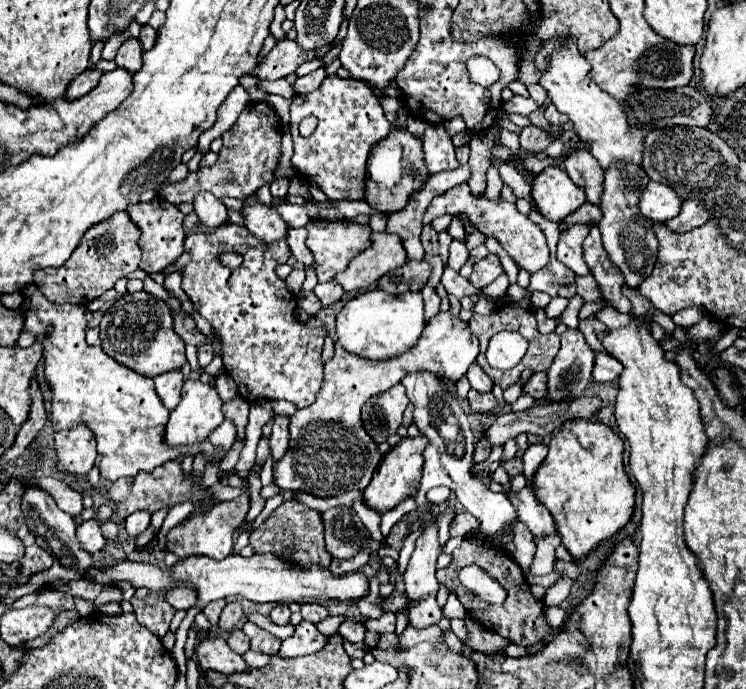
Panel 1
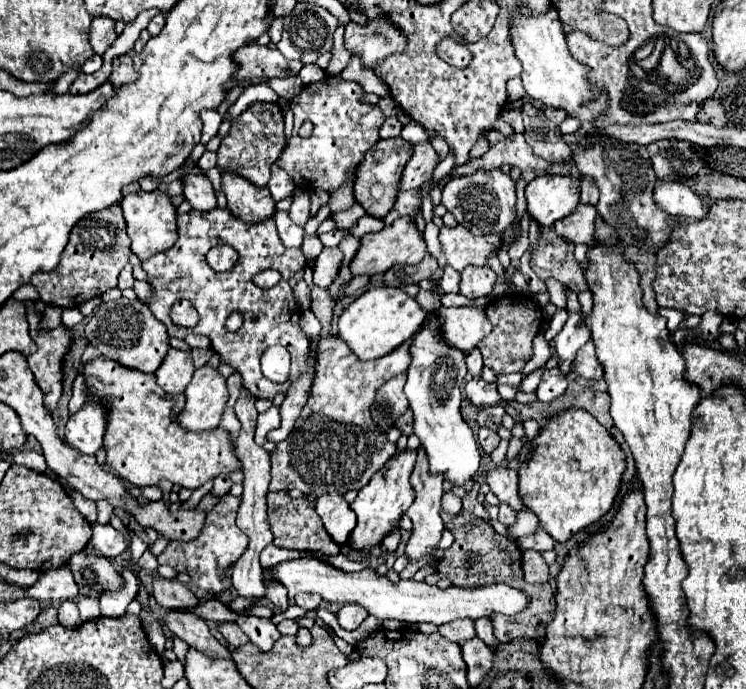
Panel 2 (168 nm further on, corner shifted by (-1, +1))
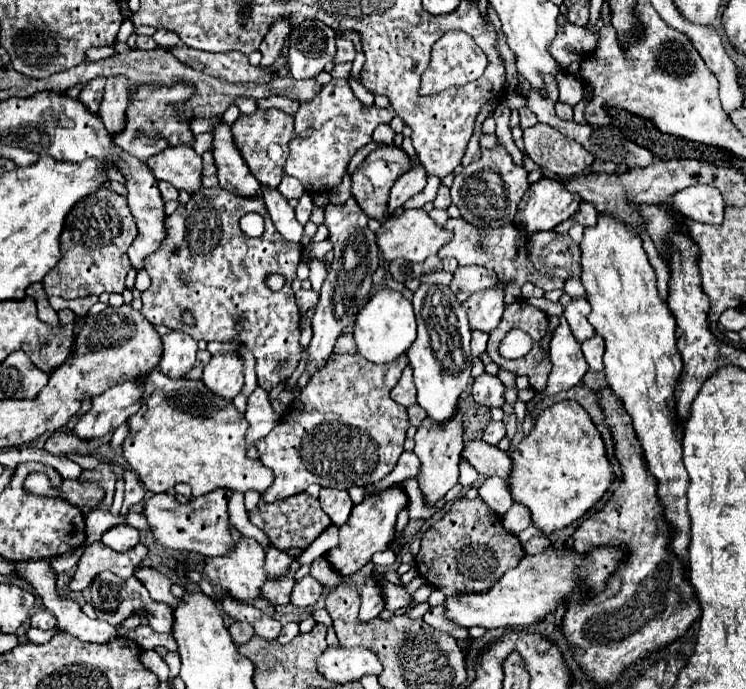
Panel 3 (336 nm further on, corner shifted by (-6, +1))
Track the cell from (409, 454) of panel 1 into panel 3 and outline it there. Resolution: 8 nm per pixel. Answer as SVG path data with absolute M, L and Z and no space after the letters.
M391 485L389 489L381 489L373 495L367 495L359 505L353 507L347 527L341 527L341 531L339 531L339 547L327 551L327 555L325 555L327 561L345 577L349 577L355 571L359 571L361 567L365 567L377 551L389 549L389 543L395 537L397 515L407 505L409 505L409 495L405 493L403 487L397 487L397 485Z

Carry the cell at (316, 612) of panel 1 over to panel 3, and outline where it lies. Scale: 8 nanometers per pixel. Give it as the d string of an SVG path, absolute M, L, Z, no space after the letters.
M307 575L293 587L291 603L295 607L311 607L319 601L321 595L323 595L323 587L315 579L309 579L309 575Z

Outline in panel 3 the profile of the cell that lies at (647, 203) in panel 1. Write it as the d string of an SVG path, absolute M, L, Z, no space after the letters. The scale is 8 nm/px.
M693 185L673 195L673 209L699 223L721 223L725 203L715 187Z

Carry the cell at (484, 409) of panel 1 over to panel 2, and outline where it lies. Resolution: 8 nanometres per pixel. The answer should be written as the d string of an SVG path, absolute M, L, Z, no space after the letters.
M472 379L466 383L466 397L480 407L490 407L502 403L502 397L496 391L496 383L486 383L484 379Z

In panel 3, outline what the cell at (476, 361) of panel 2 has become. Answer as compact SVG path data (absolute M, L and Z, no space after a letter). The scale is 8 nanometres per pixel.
M473 331L473 339L471 339L471 353L473 357L481 357L485 353L485 343L487 343L489 335L481 333L481 331Z

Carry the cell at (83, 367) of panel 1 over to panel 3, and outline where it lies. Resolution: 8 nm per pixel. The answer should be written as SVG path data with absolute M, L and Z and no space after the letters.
M159 369L151 371L141 379L143 397L141 409L129 417L129 437L123 441L123 459L139 475L143 487L151 493L165 493L175 483L187 483L193 489L193 497L205 495L217 487L227 487L231 491L249 491L255 489L263 493L271 485L271 469L267 469L261 461L247 459L243 451L243 435L247 431L247 421L233 407L233 403L223 403L223 399L215 399L211 391L203 387L201 381L189 379L169 379Z

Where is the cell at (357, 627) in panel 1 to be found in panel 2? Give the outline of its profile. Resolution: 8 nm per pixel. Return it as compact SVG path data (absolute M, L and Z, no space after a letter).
M344 605L338 613L338 623L348 629L348 631L354 631L360 627L360 623L368 617L368 611L364 607L358 607L358 605Z

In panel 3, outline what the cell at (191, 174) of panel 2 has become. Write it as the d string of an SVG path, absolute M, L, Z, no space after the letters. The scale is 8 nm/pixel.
M167 147L167 151L149 159L147 167L153 171L155 179L167 181L179 191L195 195L203 187L203 159L193 151L193 147Z

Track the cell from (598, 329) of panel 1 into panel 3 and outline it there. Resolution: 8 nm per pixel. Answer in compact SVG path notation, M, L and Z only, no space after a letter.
M461 217L459 219L449 219L445 223L445 229L453 233L453 239L449 243L445 243L439 249L439 257L453 257L459 261L459 265L483 265L491 271L497 273L499 277L499 285L505 291L505 303L513 303L521 299L521 287L523 283L531 281L537 287L541 287L543 291L553 291L553 289L563 289L565 281L559 277L547 277L547 275L539 275L533 267L531 261L527 259L527 239L519 235L515 225L505 225L499 229L477 229L471 227L469 223L465 223Z

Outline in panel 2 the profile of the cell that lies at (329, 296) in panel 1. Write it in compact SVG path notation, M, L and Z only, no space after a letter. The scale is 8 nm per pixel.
M364 275L364 277L354 277L354 279L350 281L350 285L344 289L344 295L356 295L358 291L362 291L362 289L368 285L368 281L370 281L368 275Z

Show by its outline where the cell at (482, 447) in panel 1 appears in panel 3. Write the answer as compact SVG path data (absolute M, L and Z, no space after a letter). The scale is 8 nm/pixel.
M491 421L483 431L483 441L489 445L497 445L505 437L505 425L501 421Z

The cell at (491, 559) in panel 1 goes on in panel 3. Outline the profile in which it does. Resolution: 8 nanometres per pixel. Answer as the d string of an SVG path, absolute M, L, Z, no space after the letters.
M467 497L455 499L449 511L437 519L421 537L423 545L417 559L419 573L427 583L441 589L445 595L483 593L495 577L501 577L511 567L517 567L525 551L521 541L505 531L501 517L489 511L481 497L469 501Z

